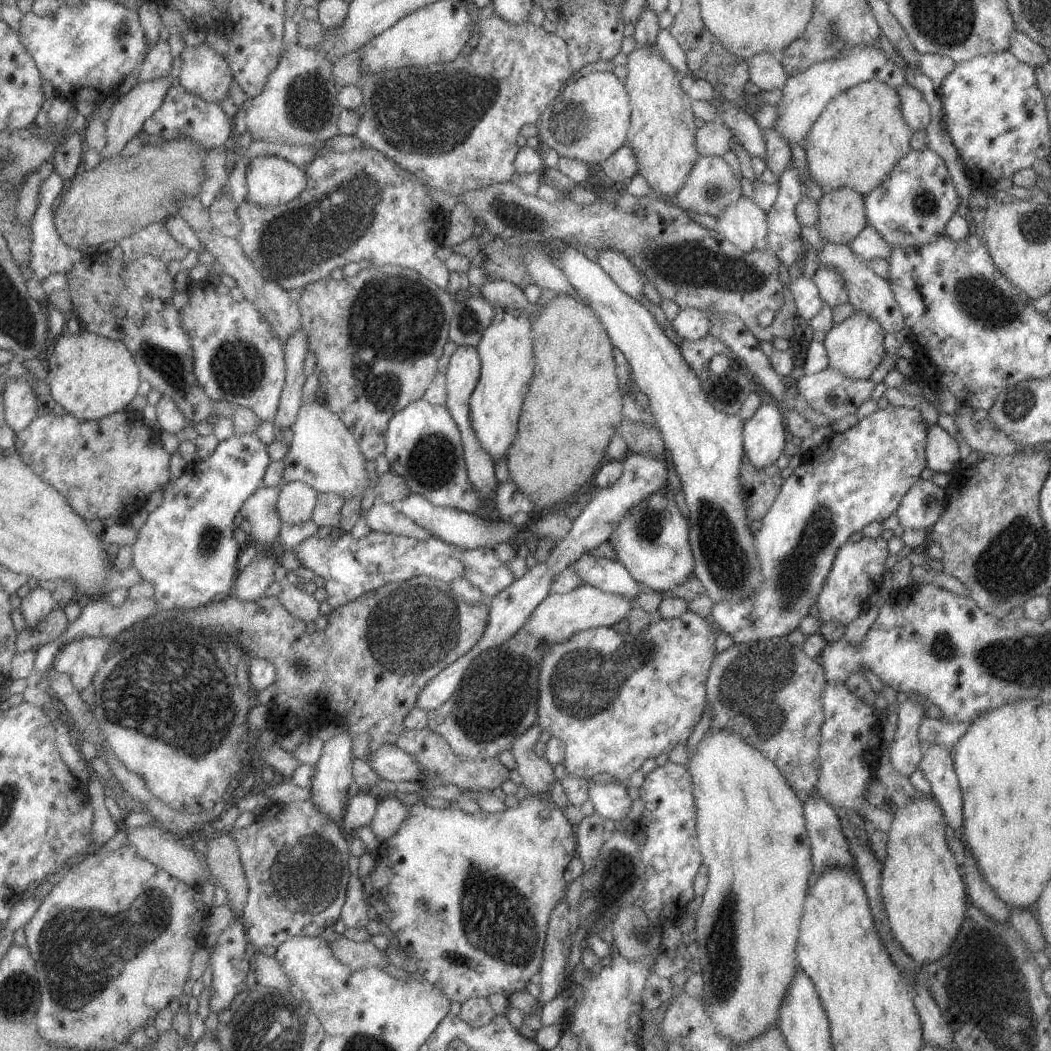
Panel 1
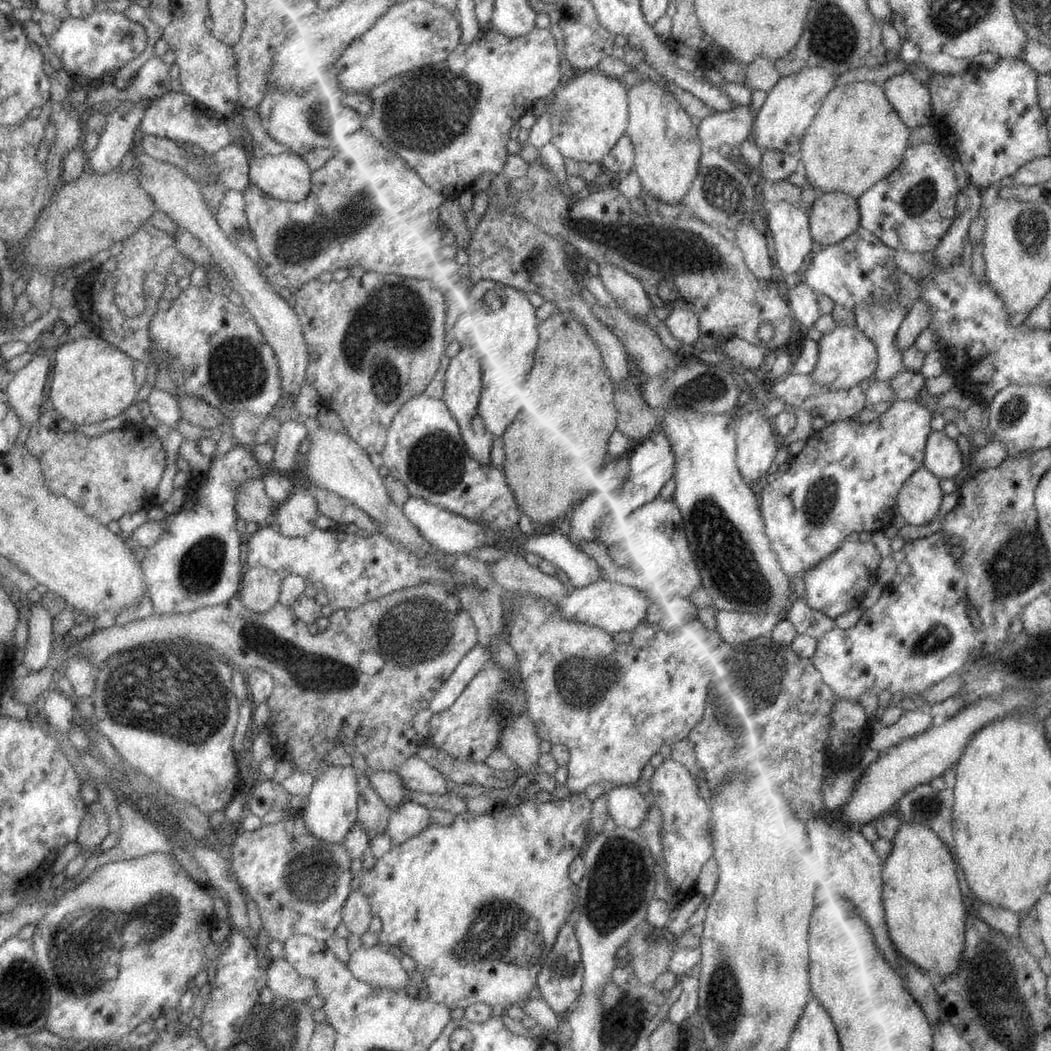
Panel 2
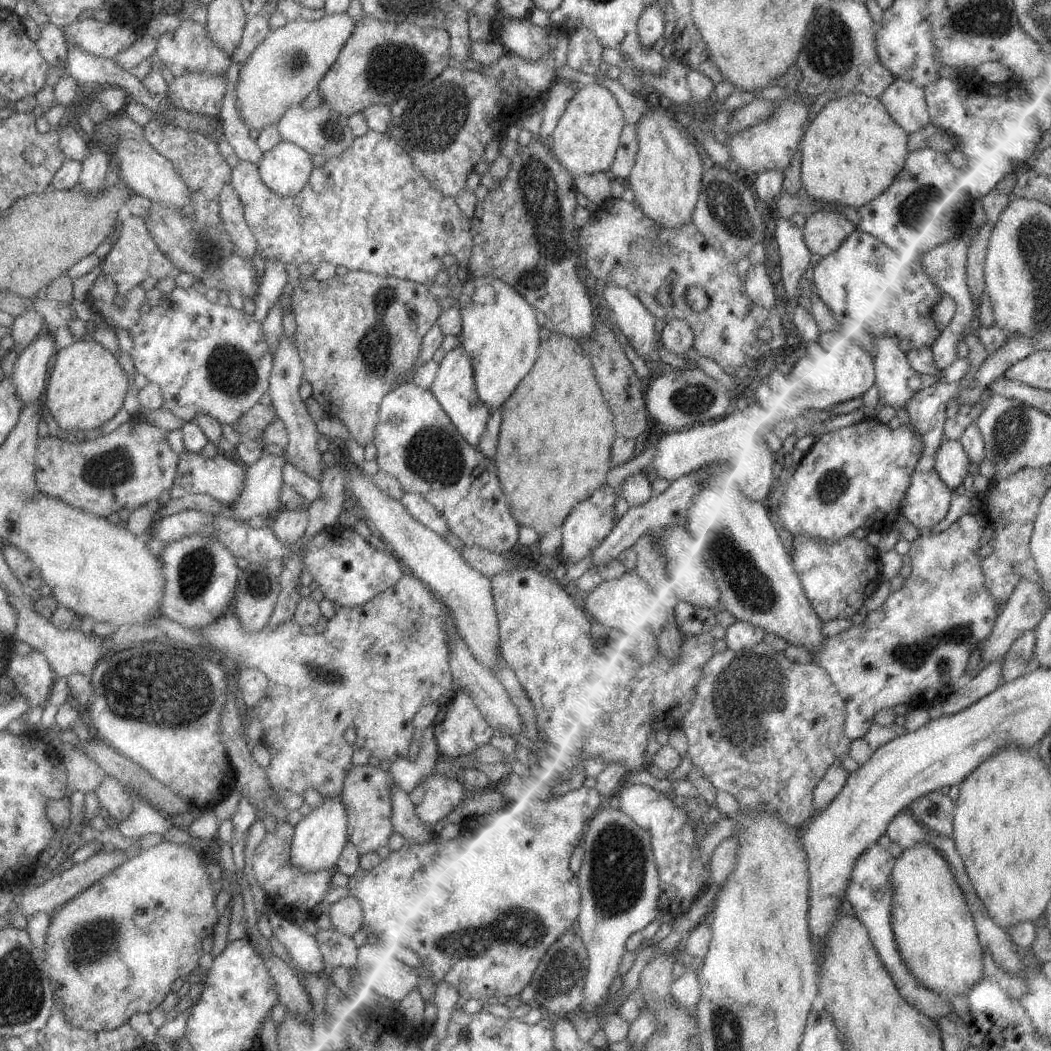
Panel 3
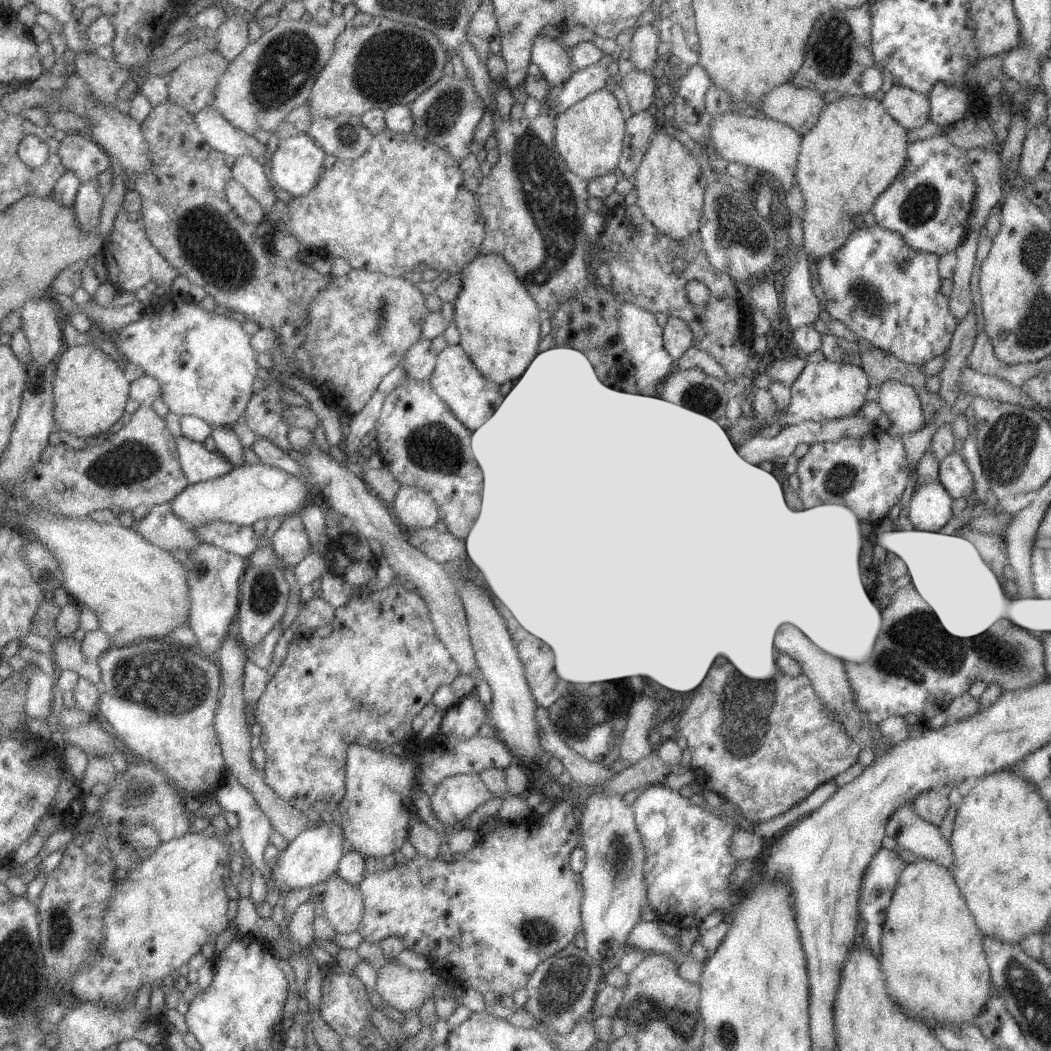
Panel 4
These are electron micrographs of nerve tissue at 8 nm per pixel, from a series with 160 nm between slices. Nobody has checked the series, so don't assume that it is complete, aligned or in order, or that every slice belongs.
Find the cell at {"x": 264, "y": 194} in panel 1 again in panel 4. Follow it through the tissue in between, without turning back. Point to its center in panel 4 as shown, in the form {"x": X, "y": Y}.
{"x": 296, "y": 166}

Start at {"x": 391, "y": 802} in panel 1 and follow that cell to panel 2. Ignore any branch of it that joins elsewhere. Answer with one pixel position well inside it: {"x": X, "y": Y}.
{"x": 410, "y": 819}

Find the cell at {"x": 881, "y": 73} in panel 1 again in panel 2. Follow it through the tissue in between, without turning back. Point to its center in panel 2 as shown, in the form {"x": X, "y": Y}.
{"x": 790, "y": 105}

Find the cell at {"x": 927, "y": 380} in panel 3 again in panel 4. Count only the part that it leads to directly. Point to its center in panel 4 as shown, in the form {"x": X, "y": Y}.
{"x": 905, "y": 415}

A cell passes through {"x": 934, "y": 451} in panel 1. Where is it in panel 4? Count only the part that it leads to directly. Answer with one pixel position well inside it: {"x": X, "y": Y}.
{"x": 953, "y": 472}

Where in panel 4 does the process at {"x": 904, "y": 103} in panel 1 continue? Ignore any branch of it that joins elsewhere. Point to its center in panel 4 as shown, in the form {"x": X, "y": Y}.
{"x": 910, "y": 110}

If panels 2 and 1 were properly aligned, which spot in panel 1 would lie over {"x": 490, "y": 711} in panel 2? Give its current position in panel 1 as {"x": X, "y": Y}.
{"x": 487, "y": 707}

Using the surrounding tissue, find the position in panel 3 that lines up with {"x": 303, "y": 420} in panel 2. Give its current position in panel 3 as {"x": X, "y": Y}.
{"x": 298, "y": 419}

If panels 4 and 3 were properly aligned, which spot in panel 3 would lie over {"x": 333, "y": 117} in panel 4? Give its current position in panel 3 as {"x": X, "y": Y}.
{"x": 331, "y": 120}

